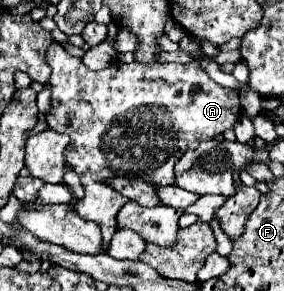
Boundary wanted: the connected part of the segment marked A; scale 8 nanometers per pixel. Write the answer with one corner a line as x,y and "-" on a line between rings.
51,45
47,51
47,63
51,65
51,111
47,113
49,129
67,133
71,137
65,159
77,175
91,173
95,181
111,177
141,177
155,185
173,185
175,165
189,149
197,149
201,141
209,141
215,135
233,129
241,113
239,91
221,87
215,83
199,63
155,63
135,65
113,61
101,71
87,71
81,59
65,53
61,45

